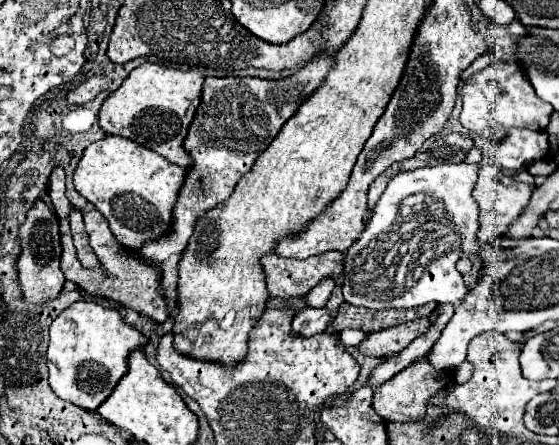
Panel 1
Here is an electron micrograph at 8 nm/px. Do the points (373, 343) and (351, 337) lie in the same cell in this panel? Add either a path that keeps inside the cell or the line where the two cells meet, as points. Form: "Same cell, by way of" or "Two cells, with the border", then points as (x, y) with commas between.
Two cells, with the border (355, 347), (358, 346), (358, 344), (360, 344), (360, 342), (362, 342), (364, 338), (366, 338), (366, 333)

